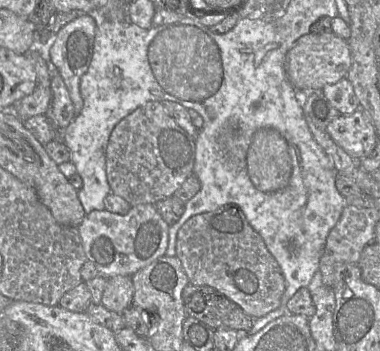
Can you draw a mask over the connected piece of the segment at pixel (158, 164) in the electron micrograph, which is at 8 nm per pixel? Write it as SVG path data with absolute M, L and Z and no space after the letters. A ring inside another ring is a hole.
M149 101L124 117L112 130L106 148L106 175L111 193L125 199L132 207L155 204L169 198L193 174L195 141L170 117L159 101Z

